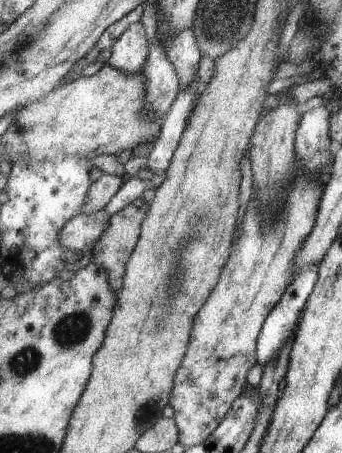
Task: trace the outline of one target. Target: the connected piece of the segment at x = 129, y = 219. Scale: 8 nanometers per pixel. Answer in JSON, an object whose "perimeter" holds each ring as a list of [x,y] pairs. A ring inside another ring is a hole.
{"perimeter":[[[142,197],[125,209],[110,216],[110,223],[97,240],[93,249],[93,261],[105,267],[111,291],[119,295],[125,264],[138,244],[140,225],[149,211],[149,203]]]}

